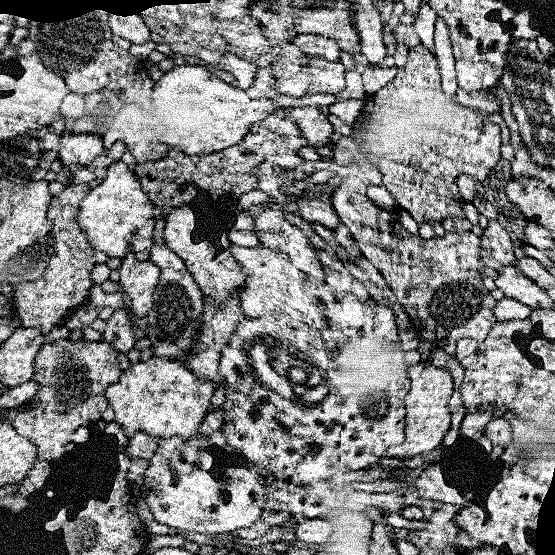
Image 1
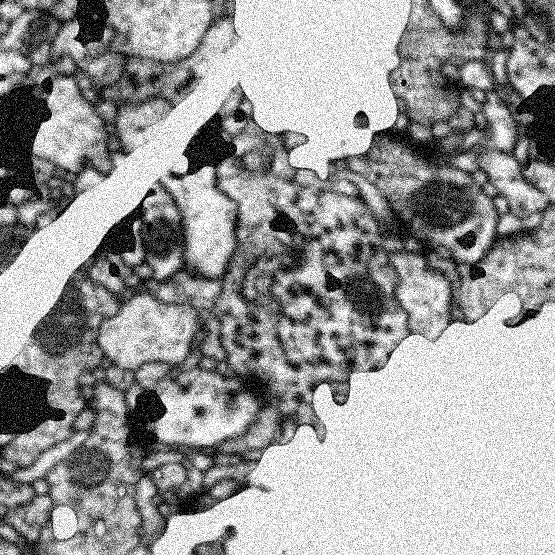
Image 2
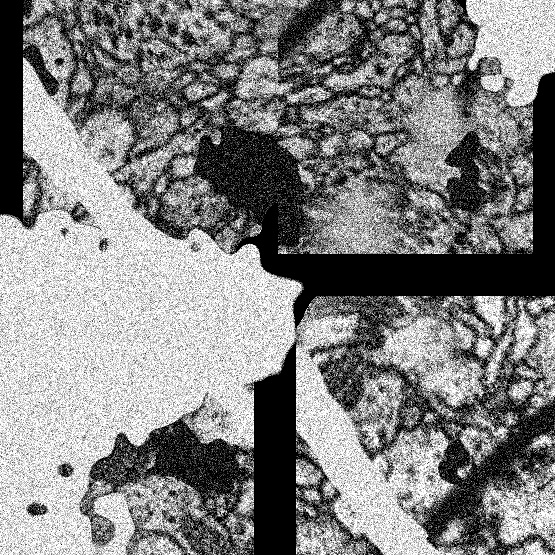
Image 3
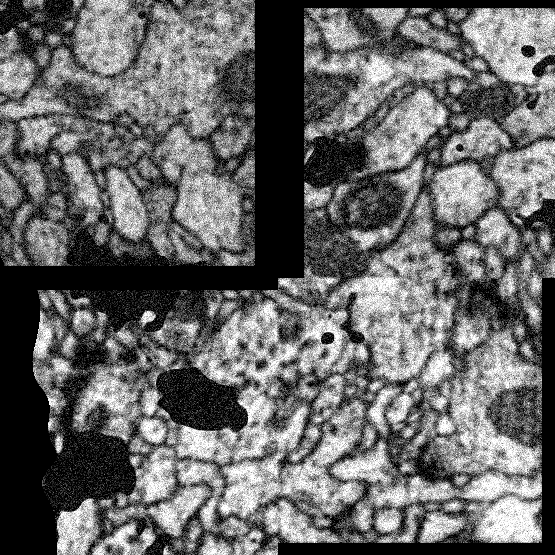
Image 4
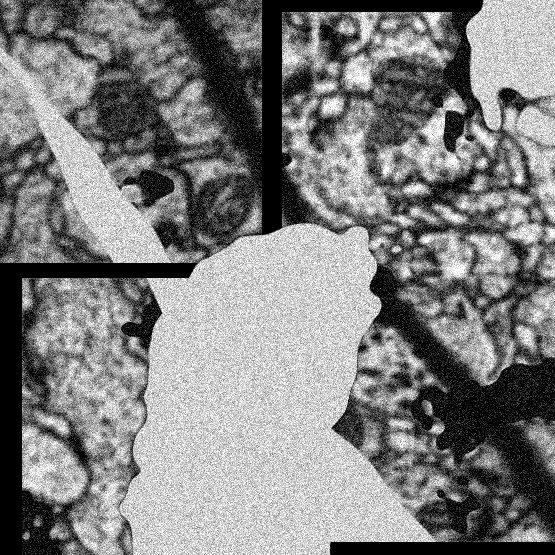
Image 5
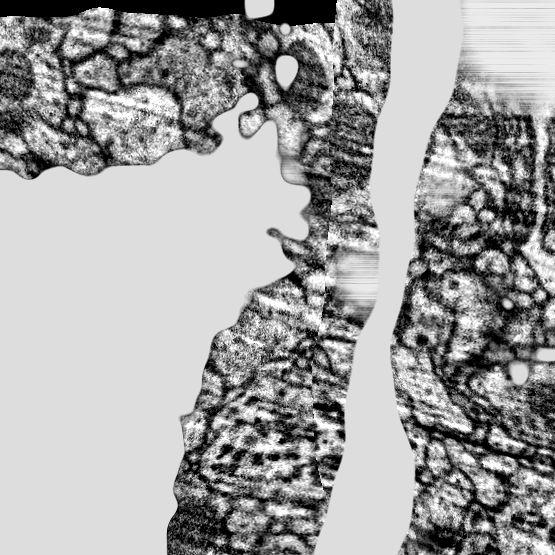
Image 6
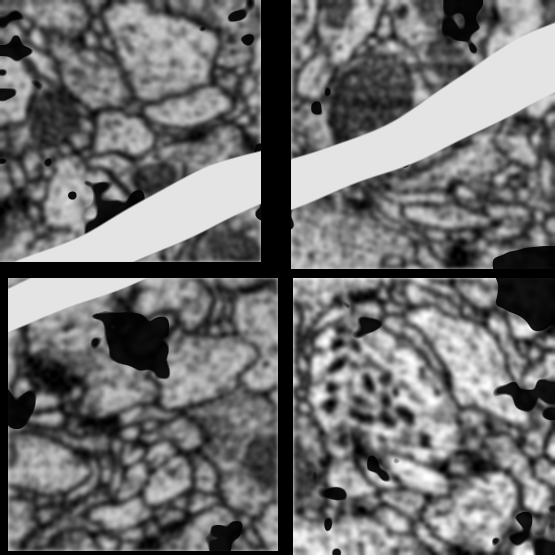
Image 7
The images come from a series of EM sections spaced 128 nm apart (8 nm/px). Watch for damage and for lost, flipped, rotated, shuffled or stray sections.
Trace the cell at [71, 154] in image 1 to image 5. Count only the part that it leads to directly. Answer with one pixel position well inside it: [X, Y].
[80, 338]

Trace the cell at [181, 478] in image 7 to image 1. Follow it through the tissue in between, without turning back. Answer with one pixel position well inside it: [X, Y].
[192, 488]

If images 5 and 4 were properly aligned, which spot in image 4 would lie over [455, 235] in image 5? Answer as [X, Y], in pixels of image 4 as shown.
[369, 463]

